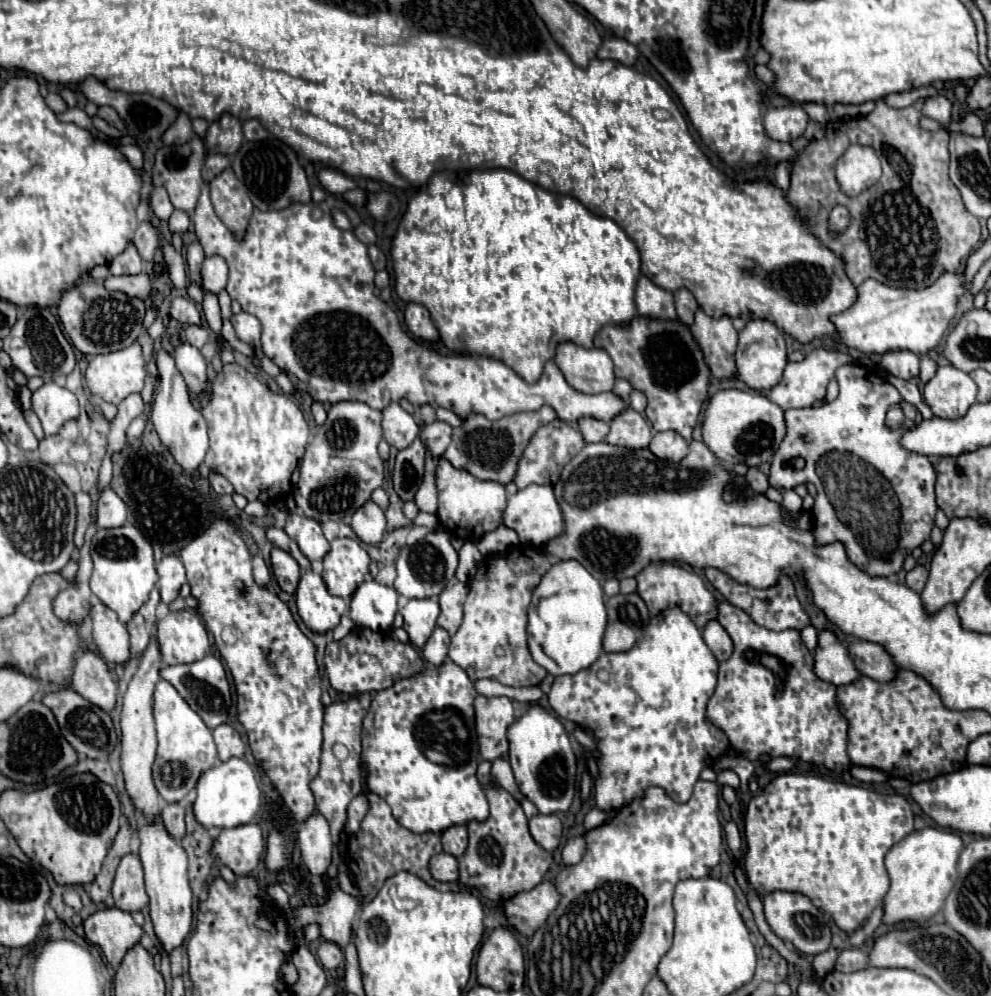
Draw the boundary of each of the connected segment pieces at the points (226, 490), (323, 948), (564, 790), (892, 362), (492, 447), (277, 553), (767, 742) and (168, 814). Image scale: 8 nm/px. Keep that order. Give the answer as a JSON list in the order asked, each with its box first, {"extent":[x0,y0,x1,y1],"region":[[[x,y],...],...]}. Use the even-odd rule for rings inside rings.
[{"extent":[209,472,235,496],"region":[[[211,472],[211,474],[209,474],[209,482],[211,482],[215,494],[219,494],[219,496],[223,496],[223,494],[235,494],[233,486],[229,484],[229,480],[223,478],[221,474],[213,474],[213,472]]]},{"extent":[317,940,343,970],"region":[[[323,940],[317,948],[317,958],[321,960],[321,964],[327,968],[327,970],[333,970],[337,968],[341,962],[343,962],[343,950],[335,944],[335,942],[327,942]]]},{"extent":[507,706,577,814],"region":[[[531,706],[517,722],[509,726],[507,738],[509,764],[523,796],[529,798],[541,814],[567,812],[573,804],[575,794],[577,760],[563,724],[541,706]]]},{"extent":[881,350,919,380],"region":[[[899,350],[899,352],[885,352],[881,356],[881,368],[885,368],[889,374],[903,378],[903,380],[911,380],[915,376],[919,376],[919,356],[907,350]]]},{"extent":[441,406,557,486],"region":[[[543,406],[535,412],[509,414],[509,416],[501,418],[499,422],[487,420],[481,414],[469,414],[463,418],[461,426],[453,428],[453,440],[441,458],[449,460],[459,470],[471,472],[477,480],[491,480],[491,482],[499,482],[505,486],[515,480],[519,460],[521,460],[531,436],[543,424],[549,424],[555,418],[557,418],[557,414],[551,406]]]},{"extent":[271,548,301,594],"region":[[[273,548],[271,550],[271,566],[273,566],[273,574],[275,574],[279,588],[287,594],[293,594],[299,584],[299,576],[301,576],[297,562],[281,548]]]},{"extent":[707,602,851,772],"region":[[[719,602],[717,620],[731,636],[735,652],[729,660],[719,664],[719,682],[707,706],[709,722],[719,726],[727,734],[731,748],[749,760],[757,760],[761,754],[769,754],[771,758],[789,756],[827,766],[835,772],[845,772],[851,762],[847,756],[847,720],[839,712],[837,686],[815,676],[813,656],[801,642],[799,630],[773,632],[755,624],[747,612],[729,602]]]},{"extent":[161,804,185,838],"region":[[[167,804],[161,814],[163,814],[161,820],[165,822],[169,834],[173,838],[183,838],[183,834],[185,834],[185,824],[183,824],[183,818],[181,818],[183,808],[179,804]]]}]

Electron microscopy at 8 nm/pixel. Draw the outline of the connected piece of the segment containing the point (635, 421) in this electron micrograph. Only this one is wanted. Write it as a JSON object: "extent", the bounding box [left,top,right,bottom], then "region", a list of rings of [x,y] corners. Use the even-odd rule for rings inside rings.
{"extent":[605,408,653,450],"region":[[[627,408],[611,420],[611,432],[605,436],[605,442],[639,450],[647,448],[651,438],[653,434],[649,422],[633,408]]]}

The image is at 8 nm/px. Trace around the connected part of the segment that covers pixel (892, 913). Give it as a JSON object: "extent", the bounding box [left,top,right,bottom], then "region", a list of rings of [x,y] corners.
{"extent":[883,828,963,924],"region":[[[923,828],[921,832],[911,832],[897,842],[885,856],[891,888],[883,898],[883,924],[931,920],[943,908],[945,898],[957,880],[957,860],[961,848],[963,842],[959,834],[941,828]]]}

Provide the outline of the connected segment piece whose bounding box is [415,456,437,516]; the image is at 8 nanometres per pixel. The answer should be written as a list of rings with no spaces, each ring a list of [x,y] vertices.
[[[427,456],[427,464],[425,464],[425,480],[415,496],[415,504],[421,512],[429,512],[433,516],[437,516],[437,488],[435,488],[435,478],[433,478],[433,458]]]

